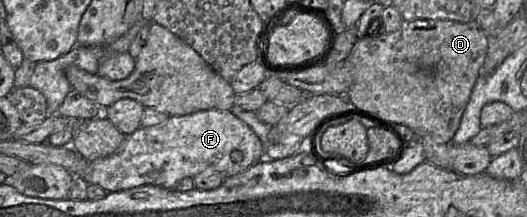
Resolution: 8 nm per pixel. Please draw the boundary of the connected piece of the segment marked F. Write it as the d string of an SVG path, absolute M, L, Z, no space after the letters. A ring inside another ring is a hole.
M203 110L183 116L170 116L165 122L140 127L127 135L112 155L89 163L88 176L84 180L89 185L98 185L108 193L129 190L144 185L174 189L183 178L193 178L206 171L216 170L226 177L237 175L265 158L265 147L254 131L230 110Z

